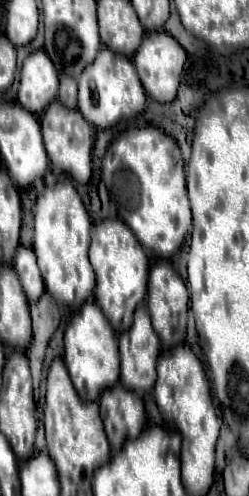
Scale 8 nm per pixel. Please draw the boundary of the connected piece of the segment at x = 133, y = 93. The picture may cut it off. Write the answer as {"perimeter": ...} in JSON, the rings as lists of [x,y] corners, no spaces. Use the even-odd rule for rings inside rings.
{"perimeter":[[[101,49],[97,59],[85,67],[85,73],[79,77],[79,113],[95,127],[95,129],[111,129],[121,119],[133,119],[145,109],[145,91],[141,89],[141,81],[137,81],[137,71],[133,69],[131,59],[113,57],[109,49]]]}

